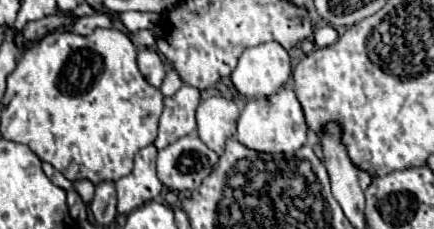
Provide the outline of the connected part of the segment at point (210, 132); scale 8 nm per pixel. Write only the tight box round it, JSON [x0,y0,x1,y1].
[197,95,239,155]

